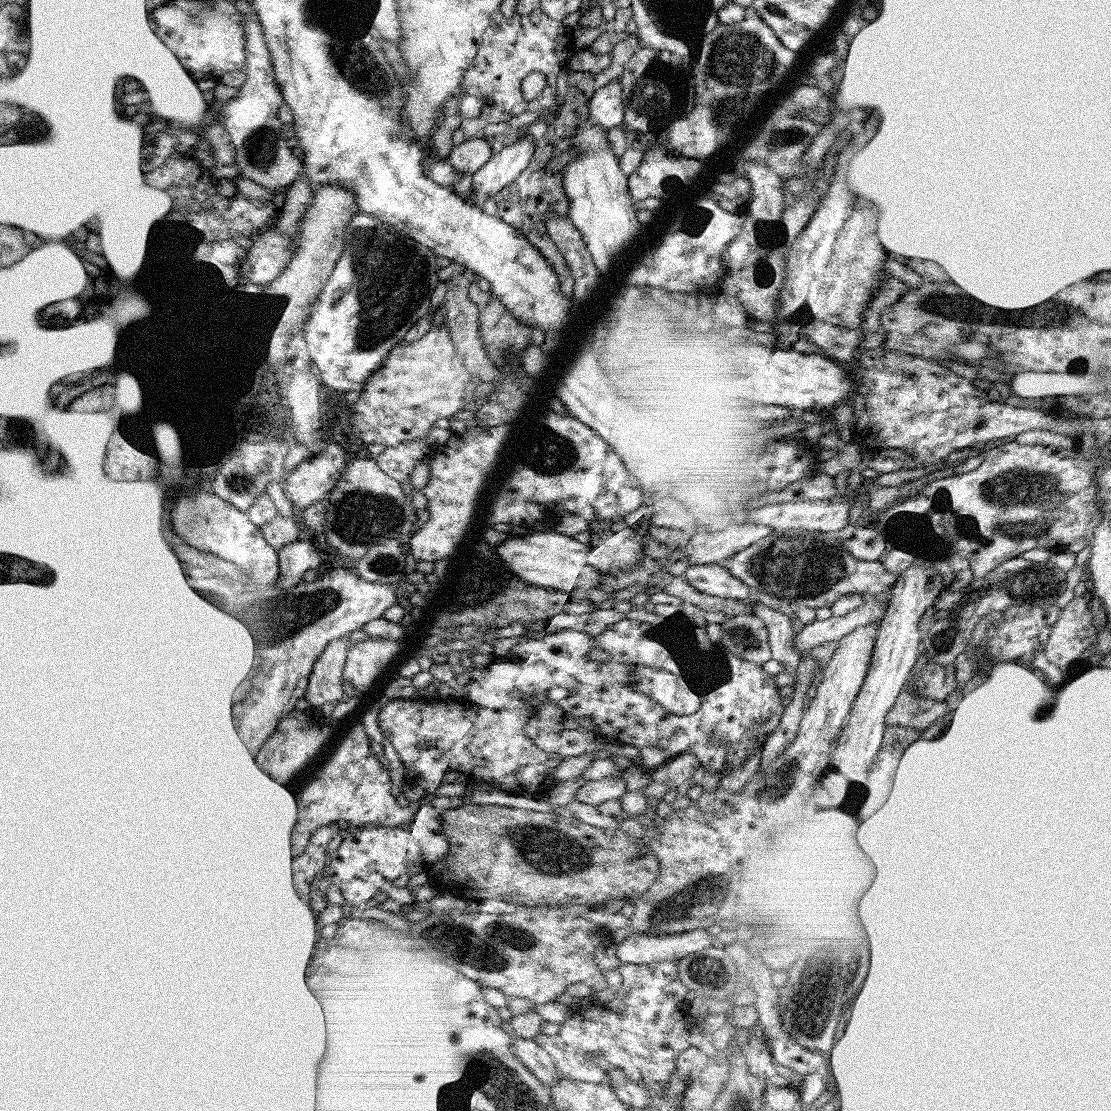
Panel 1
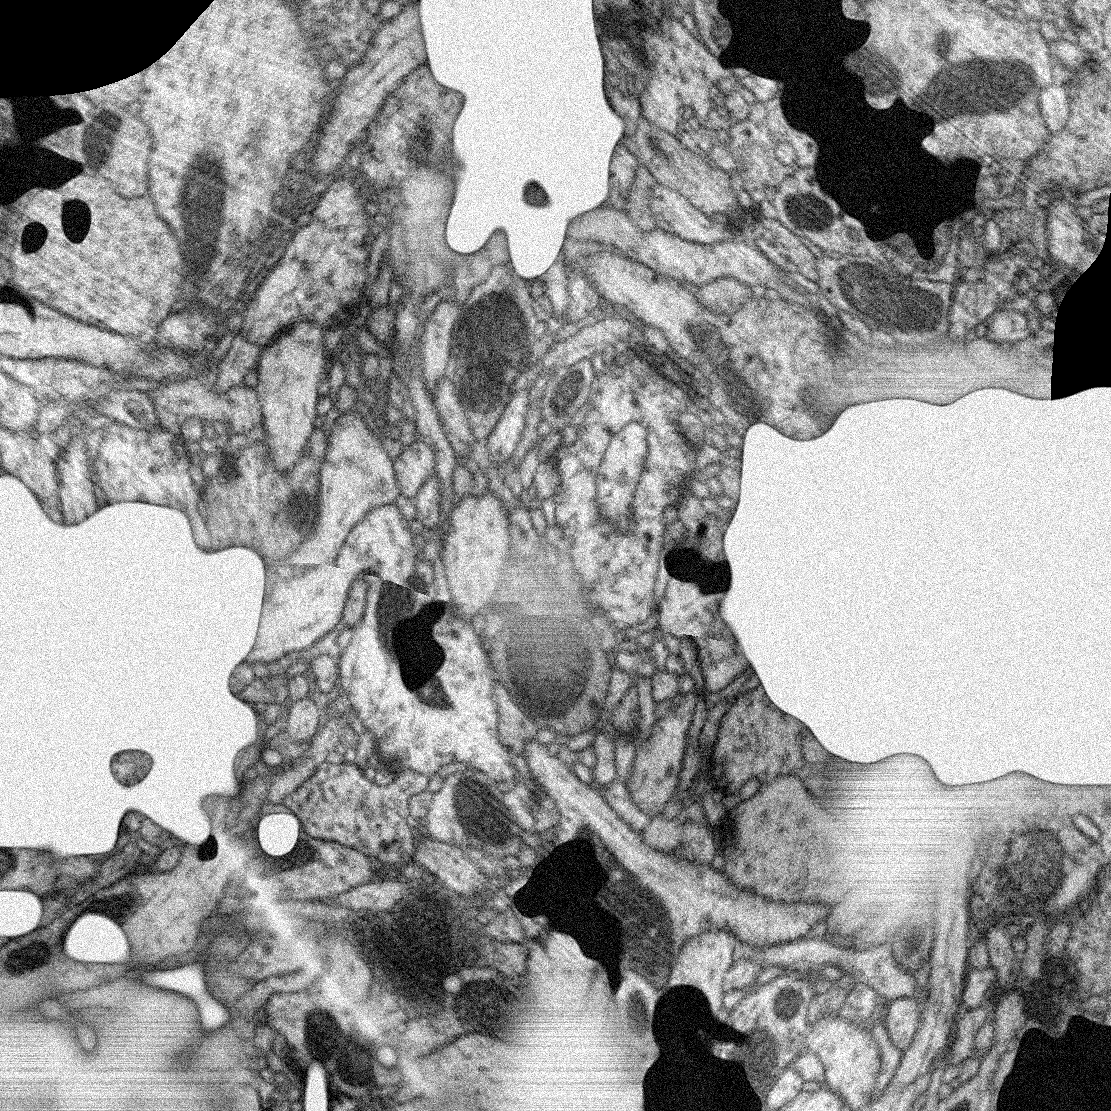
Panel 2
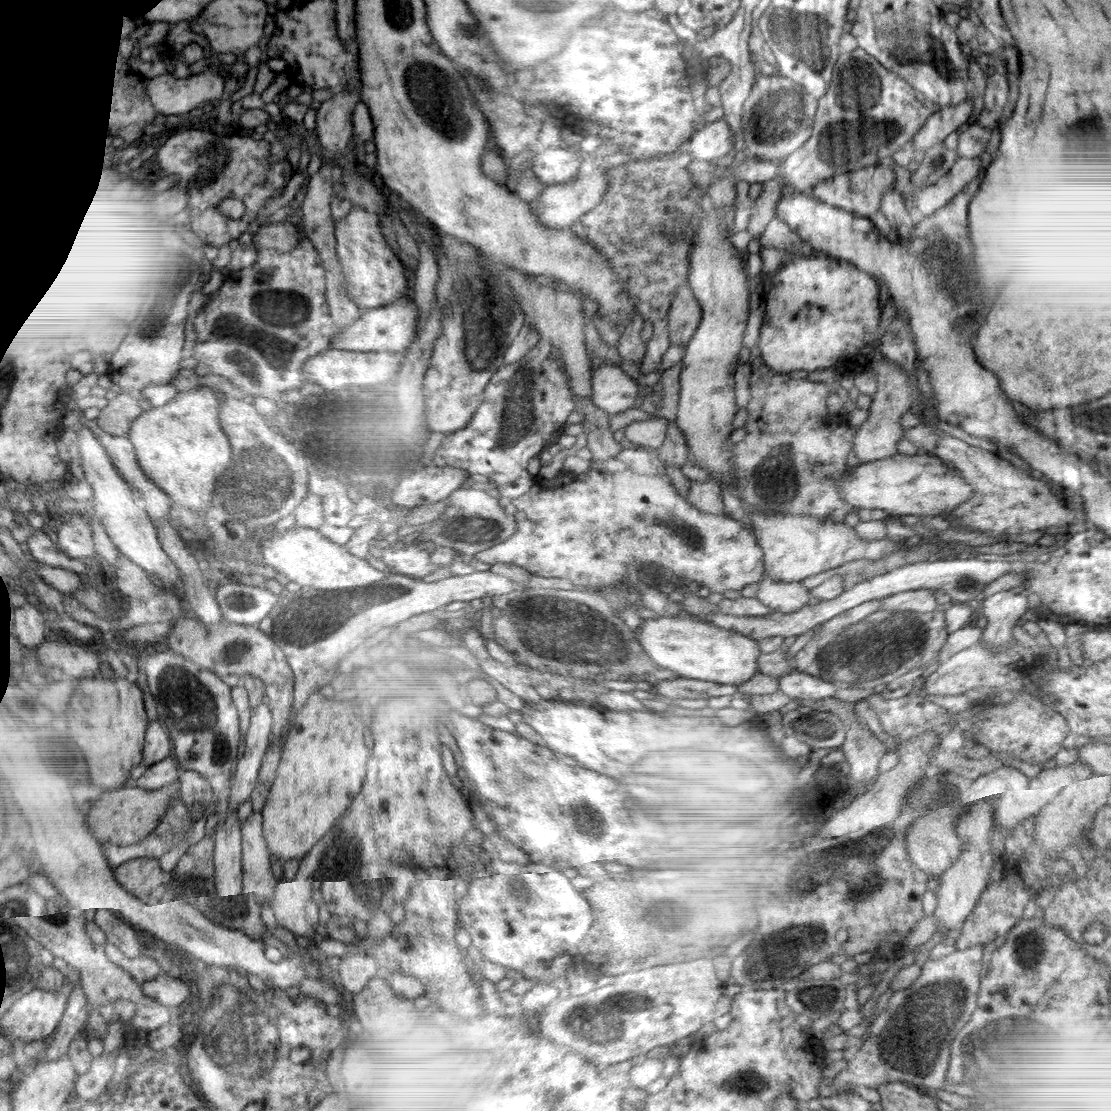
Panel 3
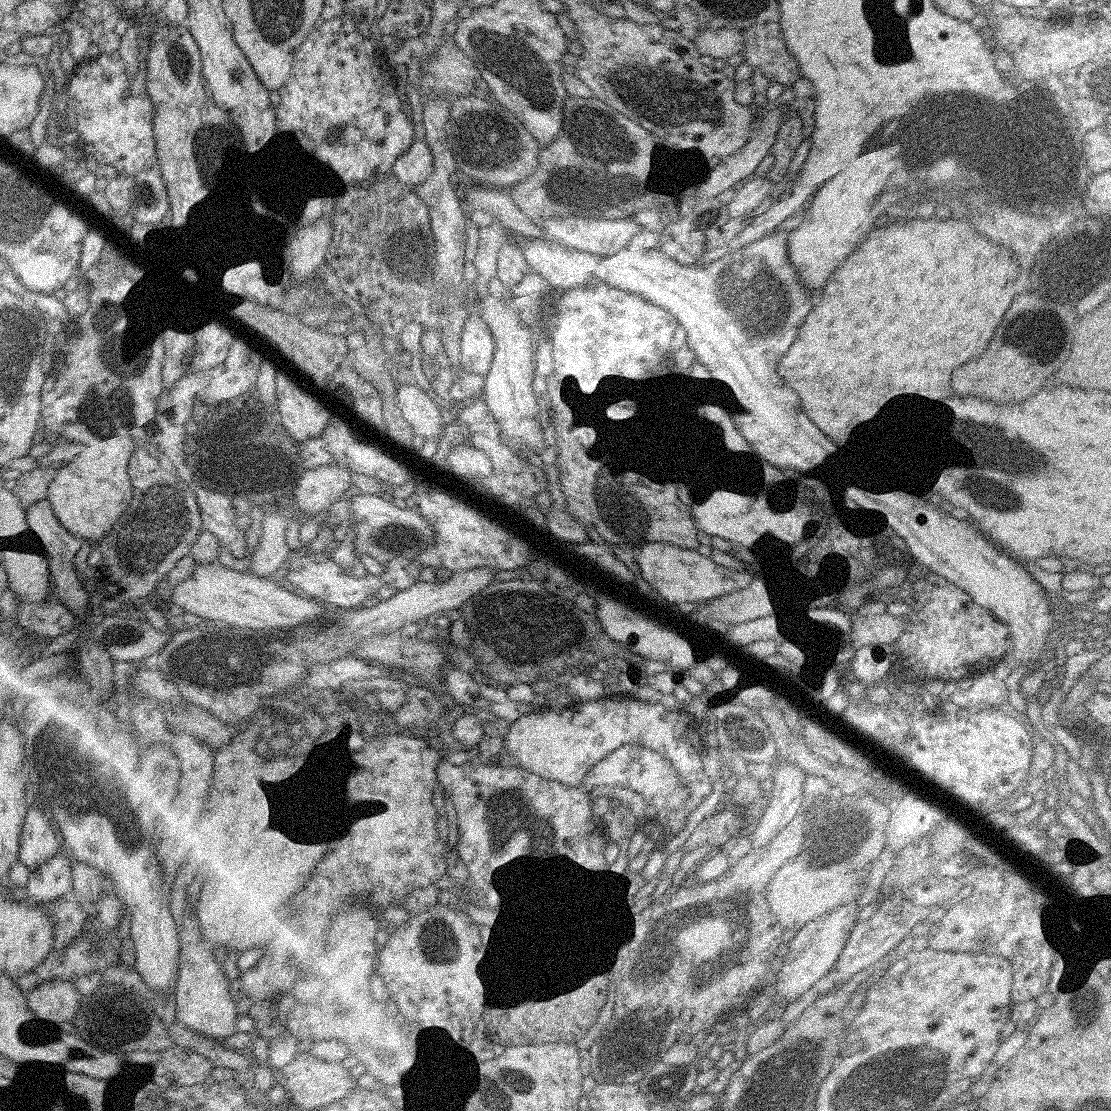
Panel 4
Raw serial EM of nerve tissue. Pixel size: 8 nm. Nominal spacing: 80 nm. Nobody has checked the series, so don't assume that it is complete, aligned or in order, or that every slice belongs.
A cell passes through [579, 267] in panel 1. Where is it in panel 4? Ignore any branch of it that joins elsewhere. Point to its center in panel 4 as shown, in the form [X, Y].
[477, 347]

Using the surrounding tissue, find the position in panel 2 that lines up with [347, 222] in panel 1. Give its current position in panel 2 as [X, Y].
[226, 911]

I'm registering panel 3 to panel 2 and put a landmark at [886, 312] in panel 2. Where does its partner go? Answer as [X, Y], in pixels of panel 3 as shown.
[912, 1016]

